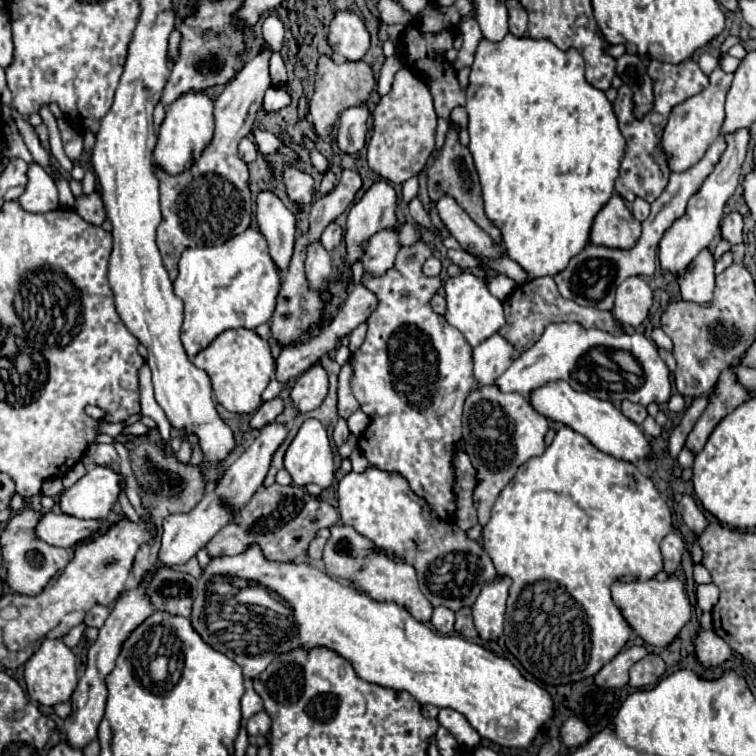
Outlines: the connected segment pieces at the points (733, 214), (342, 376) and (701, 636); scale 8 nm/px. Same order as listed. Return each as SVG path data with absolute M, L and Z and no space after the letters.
M729 211L725 217L723 217L723 221L721 221L721 235L727 239L727 241L731 241L731 243L741 243L743 241L743 217L741 217L741 213L739 211Z
M345 363L339 373L339 415L343 419L351 417L351 413L359 409L359 403L351 391L351 375L353 375L353 367L351 363Z
M699 631L695 639L695 651L705 667L719 665L733 655L731 647L715 631Z

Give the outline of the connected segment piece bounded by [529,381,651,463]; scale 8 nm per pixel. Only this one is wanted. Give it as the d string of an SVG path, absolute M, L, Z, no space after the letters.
M555 381L555 383L543 385L541 389L531 393L529 401L535 411L539 411L541 415L545 415L557 423L569 425L571 429L581 433L589 443L593 443L599 451L603 451L615 459L637 463L651 455L649 439L645 437L641 427L637 423L633 423L631 419L627 419L611 401L601 401L589 393L573 391L565 381Z

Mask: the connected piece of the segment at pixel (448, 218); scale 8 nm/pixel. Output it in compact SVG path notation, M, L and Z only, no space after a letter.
M449 195L441 197L437 203L437 211L441 221L447 225L449 233L461 243L465 251L489 259L497 259L503 255L503 249L497 247L491 241L491 237L487 237L487 233L483 233L483 229L475 225L475 221L471 221L471 217L457 205L453 197Z

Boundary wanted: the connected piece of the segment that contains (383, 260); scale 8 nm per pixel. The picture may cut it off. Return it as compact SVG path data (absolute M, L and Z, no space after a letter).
M399 227L381 229L375 237L369 237L363 249L363 267L371 275L383 275L393 267L395 255L399 251Z

